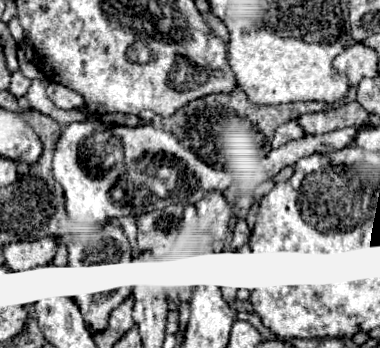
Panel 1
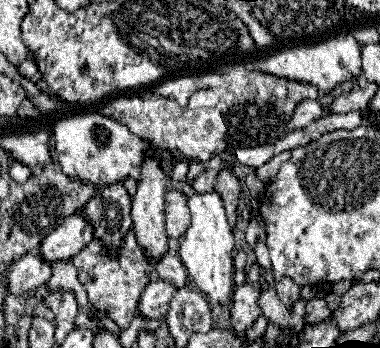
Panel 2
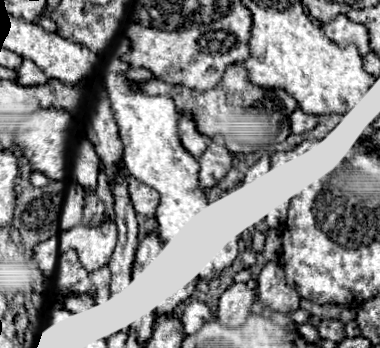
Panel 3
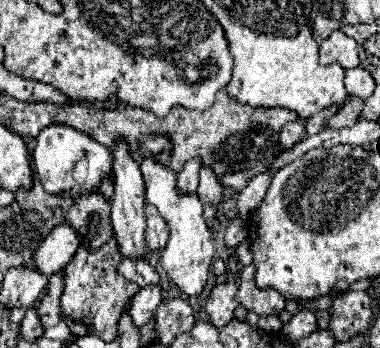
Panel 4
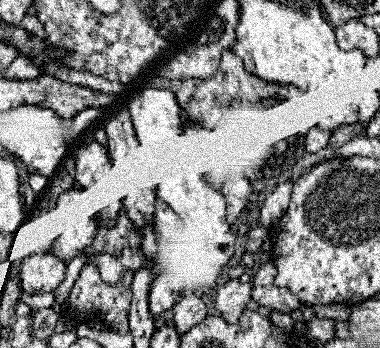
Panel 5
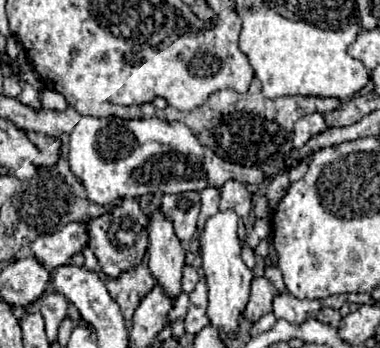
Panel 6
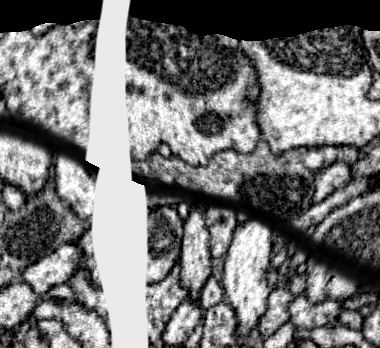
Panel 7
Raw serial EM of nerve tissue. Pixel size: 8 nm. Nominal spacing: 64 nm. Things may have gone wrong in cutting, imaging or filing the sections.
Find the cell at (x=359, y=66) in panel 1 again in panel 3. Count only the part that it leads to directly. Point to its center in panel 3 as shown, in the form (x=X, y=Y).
(x=343, y=31)

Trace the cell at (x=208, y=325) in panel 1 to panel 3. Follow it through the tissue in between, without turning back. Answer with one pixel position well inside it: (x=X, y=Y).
(x=153, y=158)

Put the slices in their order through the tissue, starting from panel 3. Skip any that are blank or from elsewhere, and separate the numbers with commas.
3, 5, 4, 2, 7, 6, 1

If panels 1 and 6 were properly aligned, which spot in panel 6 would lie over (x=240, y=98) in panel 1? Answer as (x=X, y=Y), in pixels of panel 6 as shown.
(x=254, y=89)

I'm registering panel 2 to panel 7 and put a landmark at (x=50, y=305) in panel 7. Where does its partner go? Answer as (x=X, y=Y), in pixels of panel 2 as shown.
(x=53, y=281)

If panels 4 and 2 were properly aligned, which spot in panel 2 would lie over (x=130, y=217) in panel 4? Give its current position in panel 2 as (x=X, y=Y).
(x=150, y=201)

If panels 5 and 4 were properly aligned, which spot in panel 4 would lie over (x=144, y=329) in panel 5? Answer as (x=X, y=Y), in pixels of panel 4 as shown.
(x=131, y=333)

